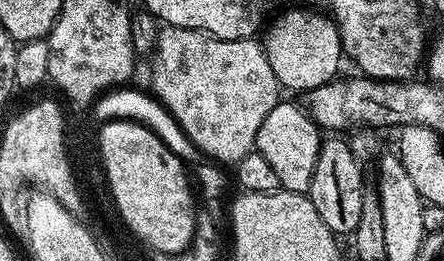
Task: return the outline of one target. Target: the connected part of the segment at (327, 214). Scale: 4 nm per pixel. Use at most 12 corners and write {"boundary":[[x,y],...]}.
{"boundary":[[351,142],[320,147],[310,202],[337,236],[355,234],[366,182]]}

